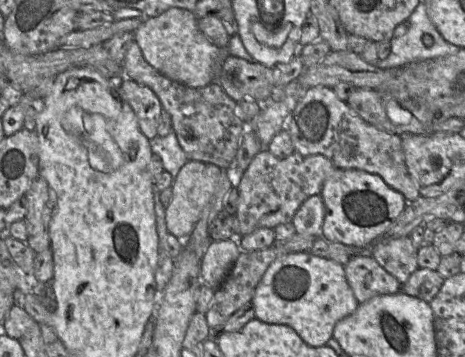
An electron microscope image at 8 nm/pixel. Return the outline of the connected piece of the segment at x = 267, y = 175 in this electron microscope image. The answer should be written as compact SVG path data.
M262 149L248 168L236 175L238 190L238 238L255 230L291 222L297 210L309 197L320 195L325 180L338 168L323 155L302 156L294 152L285 159L278 159L267 149Z

